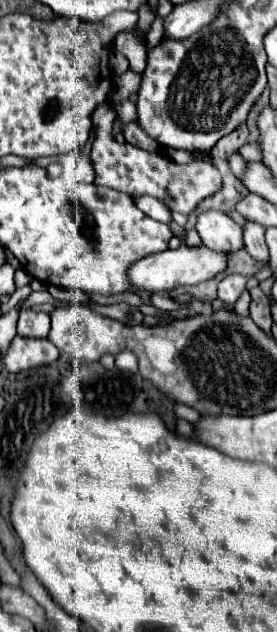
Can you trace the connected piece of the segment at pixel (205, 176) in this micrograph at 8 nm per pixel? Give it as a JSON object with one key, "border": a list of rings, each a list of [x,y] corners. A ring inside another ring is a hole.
{"border":[[[109,104],[95,110],[95,142],[91,148],[91,164],[95,170],[95,184],[107,186],[129,196],[151,196],[161,200],[171,212],[181,212],[189,216],[197,204],[221,190],[223,180],[215,166],[175,166],[167,162],[165,154],[147,154],[129,144],[117,144],[111,136],[115,110]]]}

